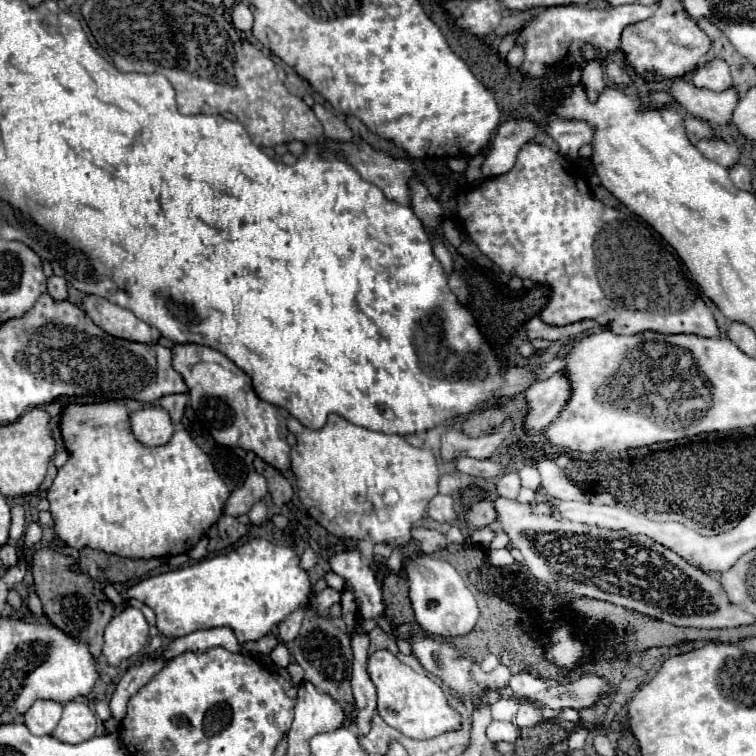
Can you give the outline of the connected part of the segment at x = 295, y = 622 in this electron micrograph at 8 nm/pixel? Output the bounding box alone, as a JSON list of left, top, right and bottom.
[278,608,304,642]

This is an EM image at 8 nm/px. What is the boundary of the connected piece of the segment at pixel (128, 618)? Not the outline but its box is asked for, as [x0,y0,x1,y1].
[104,608,150,666]

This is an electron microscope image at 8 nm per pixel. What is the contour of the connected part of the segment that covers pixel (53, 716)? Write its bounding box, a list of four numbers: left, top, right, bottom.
[24,700,62,736]

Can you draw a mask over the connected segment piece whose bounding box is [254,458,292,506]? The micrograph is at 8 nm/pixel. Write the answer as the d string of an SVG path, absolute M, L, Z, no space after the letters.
M260 458L254 460L254 468L260 474L264 474L266 482L268 482L268 492L270 492L272 502L276 506L284 506L284 504L288 504L292 500L292 486L288 484L288 480L276 468L272 468L270 464L262 462Z

